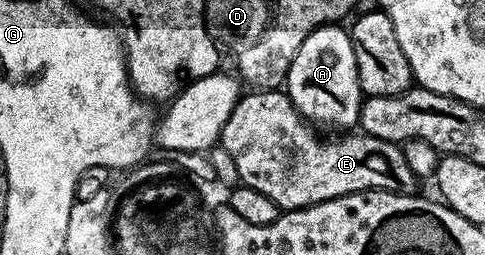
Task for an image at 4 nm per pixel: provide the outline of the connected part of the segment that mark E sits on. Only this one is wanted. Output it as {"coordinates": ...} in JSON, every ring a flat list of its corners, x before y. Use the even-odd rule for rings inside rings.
{"coordinates":[[275,88,241,95,224,124,220,144,235,160,241,185,256,188,256,192,264,192,264,196,275,202,282,212,303,210,305,206,315,206,317,202,327,202,345,194,354,194,358,190,391,190,393,194,413,195,419,193,420,180,412,168,408,168,408,160,404,160,399,143,380,140,361,132,346,132,338,136,342,138,321,138,314,133,318,132,295,108,289,94]]}

